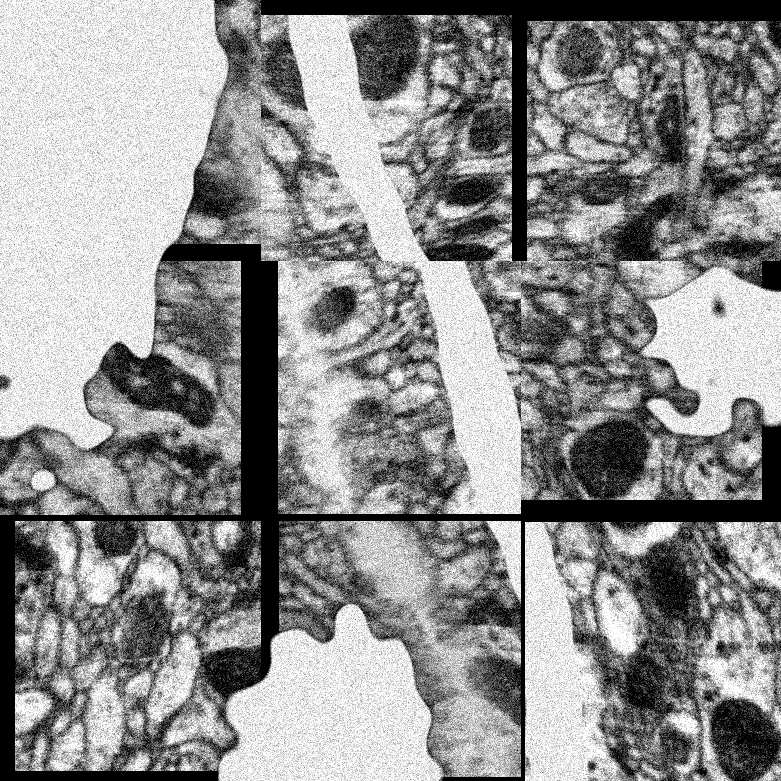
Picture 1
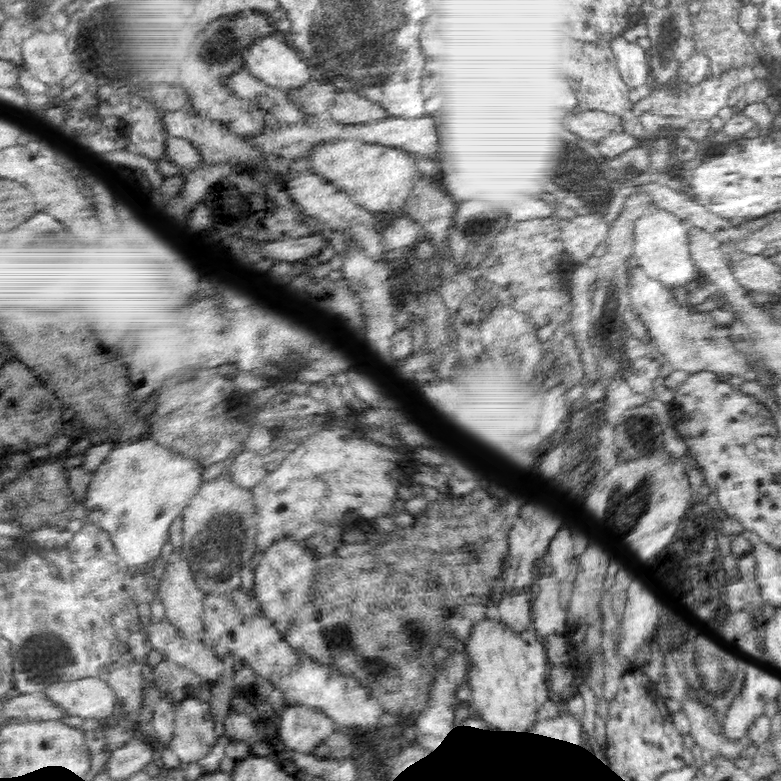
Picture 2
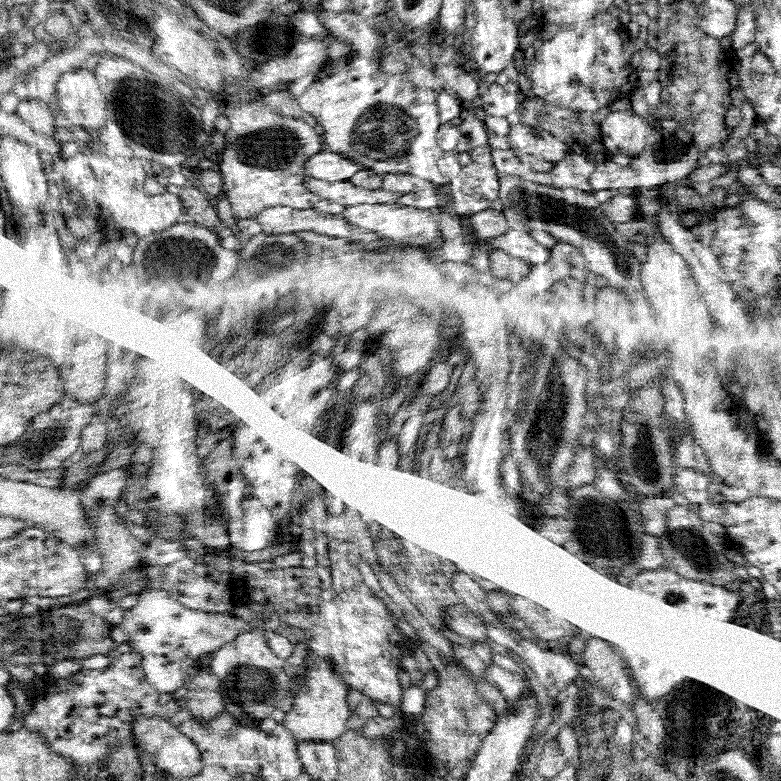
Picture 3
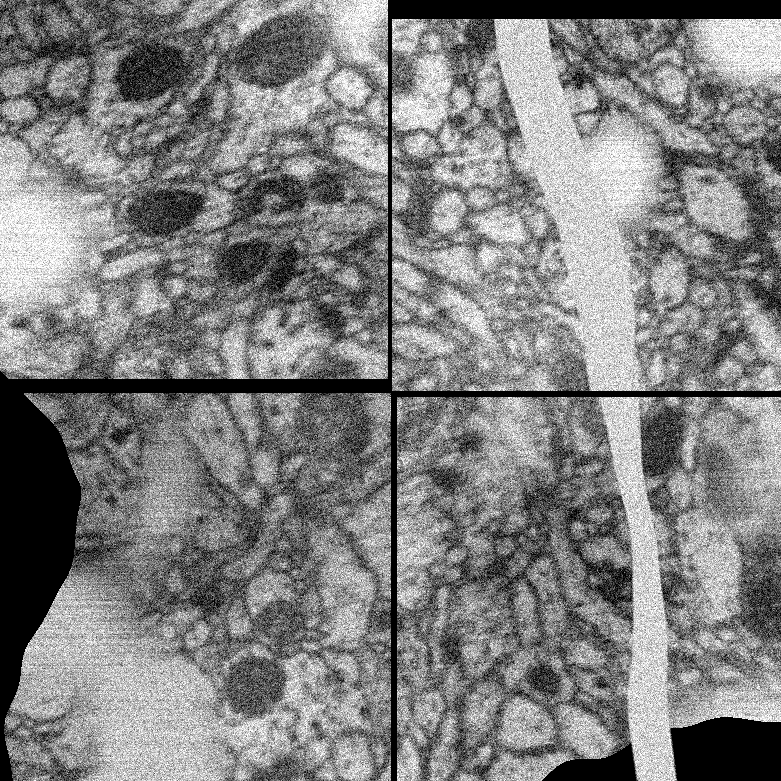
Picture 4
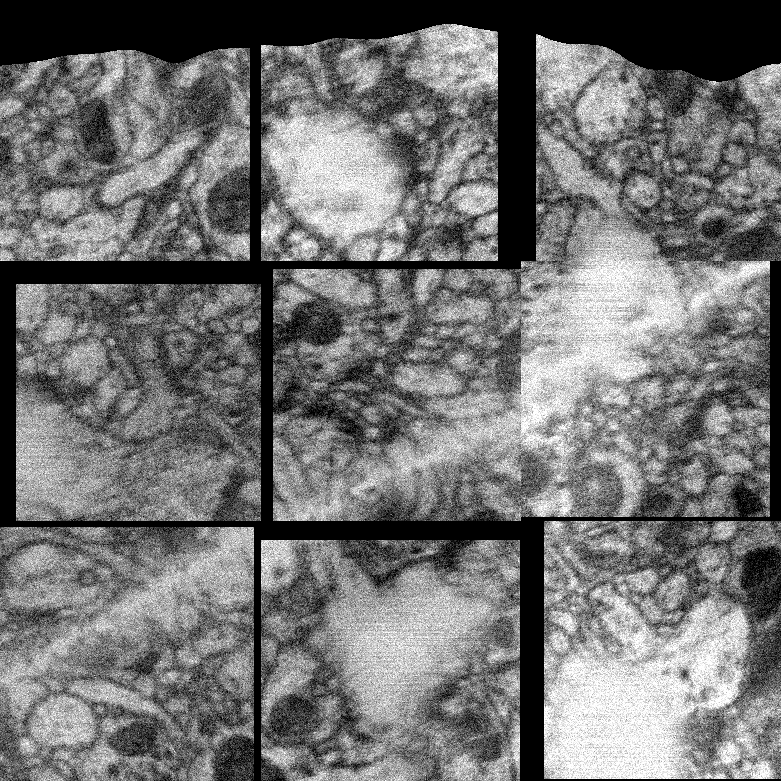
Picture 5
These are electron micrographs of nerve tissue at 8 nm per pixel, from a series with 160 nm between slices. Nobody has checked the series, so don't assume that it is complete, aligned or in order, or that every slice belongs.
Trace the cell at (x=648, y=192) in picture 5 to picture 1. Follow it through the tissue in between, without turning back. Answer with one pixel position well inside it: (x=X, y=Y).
(x=627, y=76)

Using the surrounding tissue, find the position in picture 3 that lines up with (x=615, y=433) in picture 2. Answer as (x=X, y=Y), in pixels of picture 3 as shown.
(x=657, y=526)

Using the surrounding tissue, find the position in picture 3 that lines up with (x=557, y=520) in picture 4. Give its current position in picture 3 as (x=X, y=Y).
(x=511, y=644)

